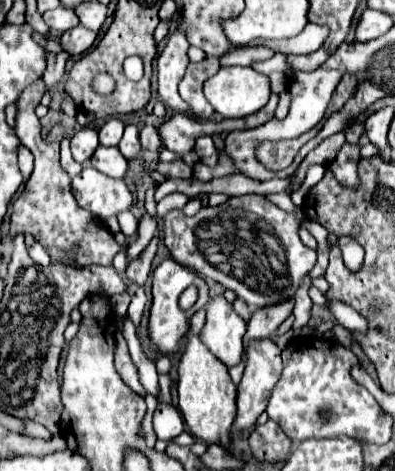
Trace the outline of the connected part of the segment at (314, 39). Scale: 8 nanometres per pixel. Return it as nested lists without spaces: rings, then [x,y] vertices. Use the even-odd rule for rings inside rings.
[[[309,23],[307,29],[303,33],[299,33],[297,37],[285,39],[285,41],[271,41],[271,43],[267,41],[267,47],[271,47],[273,51],[281,51],[285,55],[289,55],[289,53],[313,53],[325,43],[327,35],[329,35],[329,29],[325,29],[323,25]]]

